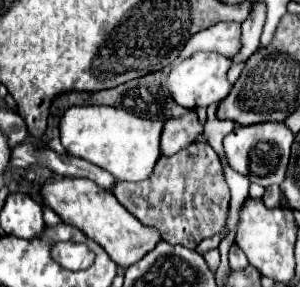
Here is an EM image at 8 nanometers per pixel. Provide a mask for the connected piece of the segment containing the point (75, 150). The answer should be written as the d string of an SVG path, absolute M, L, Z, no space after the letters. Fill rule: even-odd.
M71 106L63 114L59 130L61 144L65 146L67 154L111 172L117 180L141 182L153 174L153 168L161 158L163 122L147 116L135 116L123 108Z

